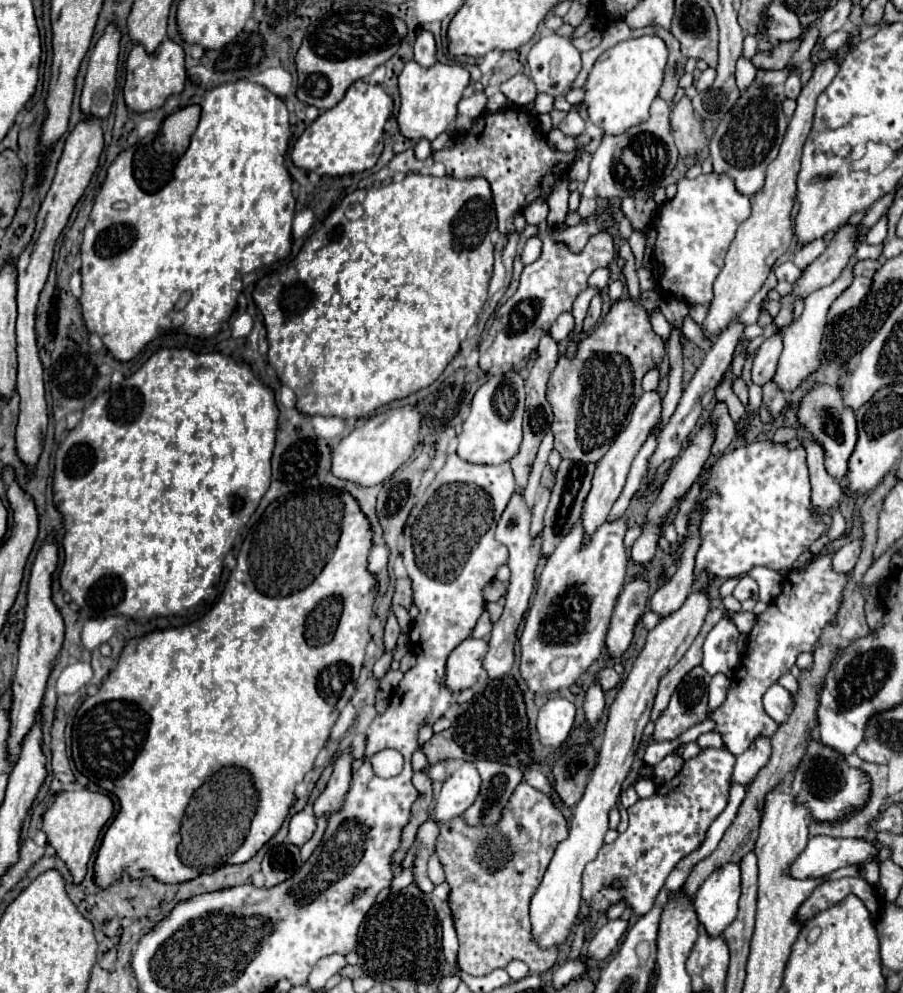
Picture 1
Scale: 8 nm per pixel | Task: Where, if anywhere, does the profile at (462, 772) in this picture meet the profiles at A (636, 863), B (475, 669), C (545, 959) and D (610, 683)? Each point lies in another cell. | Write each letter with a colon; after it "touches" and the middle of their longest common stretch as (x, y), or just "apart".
A: apart
B: apart
C: touches (450, 819)
D: apart

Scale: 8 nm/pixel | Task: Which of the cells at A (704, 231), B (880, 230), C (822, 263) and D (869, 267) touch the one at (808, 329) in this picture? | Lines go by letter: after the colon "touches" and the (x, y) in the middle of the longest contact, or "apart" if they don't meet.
A: apart
B: touches (872, 244)
C: touches (836, 277)
D: touches (862, 261)

